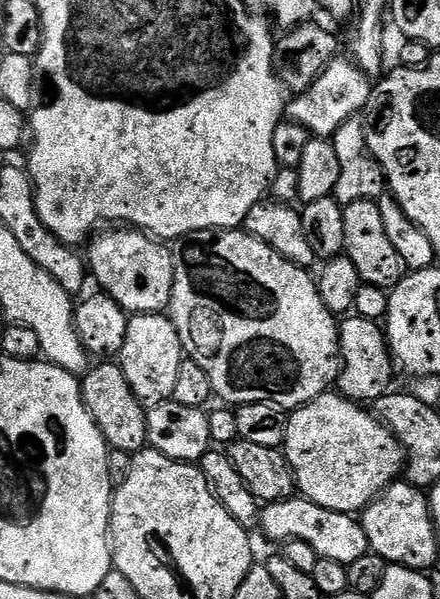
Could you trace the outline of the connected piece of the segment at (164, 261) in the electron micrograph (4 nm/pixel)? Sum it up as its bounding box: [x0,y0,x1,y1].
[89,229,174,315]

